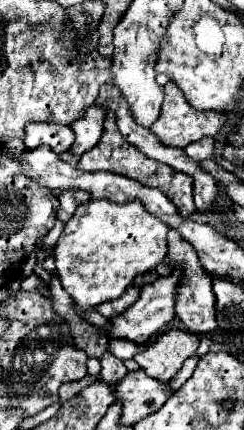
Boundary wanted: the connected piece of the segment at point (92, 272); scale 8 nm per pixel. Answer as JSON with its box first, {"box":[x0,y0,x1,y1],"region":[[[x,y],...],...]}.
{"box":[55,199,169,309],"region":[[[105,199],[81,205],[65,223],[55,245],[55,265],[63,289],[81,309],[121,297],[137,275],[155,271],[167,257],[169,227],[153,217],[139,201],[111,203]]]}

